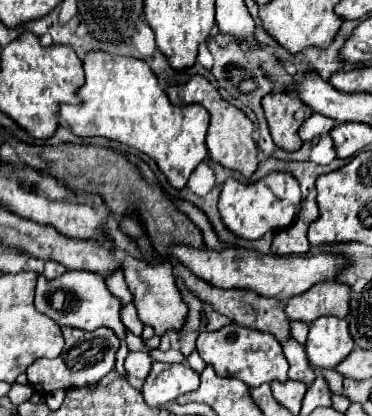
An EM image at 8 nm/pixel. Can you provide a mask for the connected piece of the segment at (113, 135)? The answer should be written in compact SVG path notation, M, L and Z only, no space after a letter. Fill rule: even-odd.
M90 51L84 59L84 71L86 71L86 83L80 87L78 97L82 103L78 105L60 105L60 117L72 127L72 131L80 137L92 137L92 135L102 135L108 139L114 139L118 143L124 143L128 147L134 147L148 157L152 157L160 171L168 177L170 185L176 189L182 189L194 171L194 167L208 155L206 149L206 129L210 115L202 105L182 105L176 107L170 103L168 95L156 81L156 75L152 69L146 65L142 59L132 59L132 57L120 57L112 55L108 51Z

